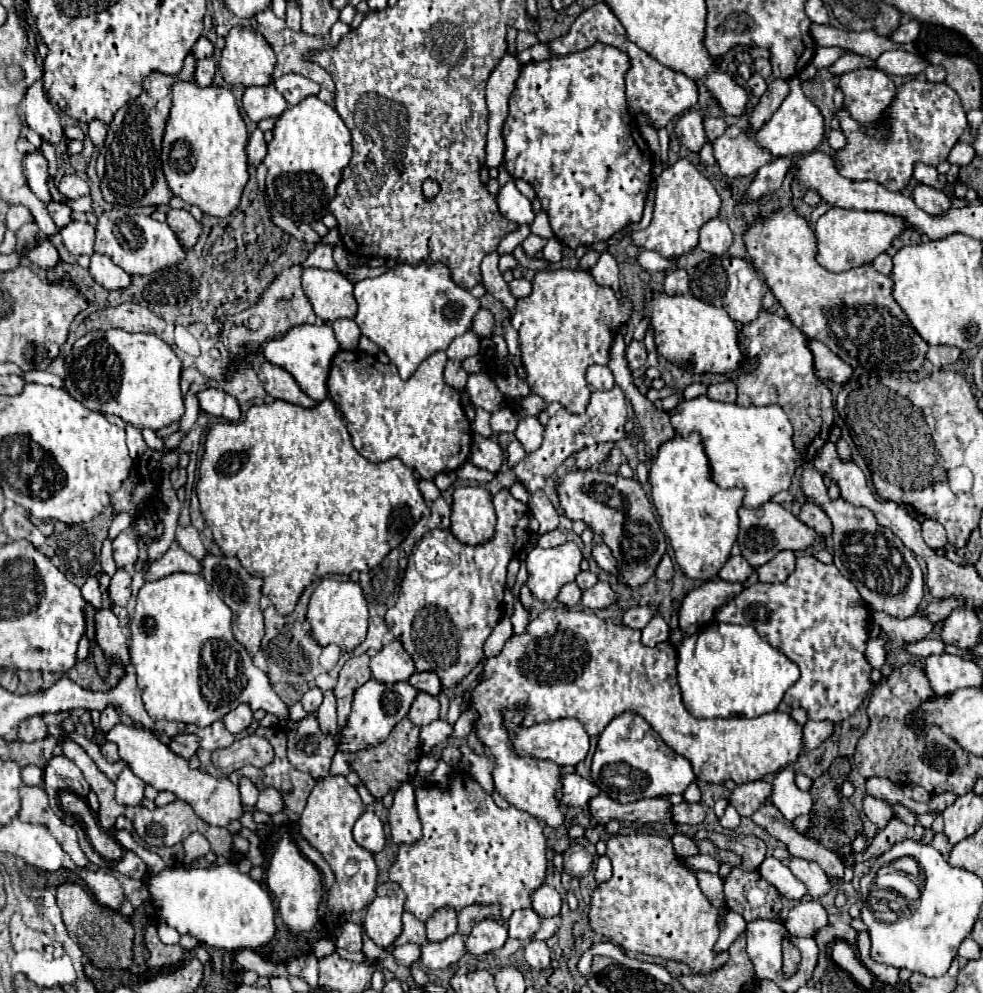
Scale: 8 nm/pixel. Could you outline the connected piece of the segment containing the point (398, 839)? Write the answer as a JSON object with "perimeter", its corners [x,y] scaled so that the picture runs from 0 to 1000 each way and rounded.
{"perimeter":[[[409,791],[401,801],[401,811],[395,821],[397,839],[401,849],[421,849],[429,843],[429,829],[425,825],[425,815],[421,807],[421,791]]]}

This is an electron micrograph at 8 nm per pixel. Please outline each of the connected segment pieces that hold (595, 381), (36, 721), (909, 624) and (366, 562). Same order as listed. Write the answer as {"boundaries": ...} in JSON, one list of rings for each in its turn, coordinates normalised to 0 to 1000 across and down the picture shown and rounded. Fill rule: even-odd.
{"boundaries":[[[[602,368],[596,376],[596,382],[602,392],[610,392],[610,394],[621,394],[627,388],[623,374],[614,368]]],[[[41,720],[31,722],[22,728],[22,734],[20,734],[22,746],[43,746],[47,742],[49,742],[49,730],[45,728],[45,724]]],[[[887,615],[887,627],[891,627],[893,631],[897,631],[907,650],[909,652],[918,652],[918,648],[928,648],[928,646],[936,646],[942,641],[942,637],[948,635],[948,627],[942,625],[942,621],[926,621],[926,623],[907,623],[905,619],[901,617],[895,617],[895,615]]],[[[281,402],[277,406],[254,410],[254,414],[250,416],[250,422],[244,426],[218,428],[210,440],[210,458],[208,458],[208,464],[203,470],[203,484],[201,484],[199,496],[201,496],[201,505],[203,505],[203,515],[208,519],[212,533],[216,535],[220,549],[226,553],[226,557],[230,561],[240,561],[256,581],[269,583],[267,597],[279,607],[281,615],[287,619],[295,619],[299,615],[305,599],[317,585],[330,581],[334,577],[354,579],[358,575],[376,575],[378,571],[383,571],[401,551],[405,551],[409,547],[409,541],[413,541],[413,537],[425,527],[425,523],[437,517],[437,513],[425,492],[425,484],[423,484],[421,476],[405,460],[399,460],[391,466],[376,466],[360,452],[356,436],[352,432],[352,424],[338,402],[323,406],[319,412],[309,412],[305,408],[297,408],[297,406]]]]}

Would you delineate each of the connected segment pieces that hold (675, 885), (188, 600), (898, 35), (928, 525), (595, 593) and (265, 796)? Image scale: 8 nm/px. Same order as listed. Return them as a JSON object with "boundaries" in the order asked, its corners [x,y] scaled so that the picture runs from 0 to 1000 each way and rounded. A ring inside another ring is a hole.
{"boundaries":[[[[651,839],[623,841],[616,859],[623,867],[623,883],[614,889],[608,889],[602,899],[598,927],[604,940],[619,944],[621,948],[629,950],[635,958],[698,970],[706,980],[712,982],[726,980],[741,968],[743,964],[741,958],[728,960],[726,956],[726,950],[730,948],[730,940],[732,940],[730,936],[732,921],[714,899],[706,877],[698,873],[694,865],[688,861],[686,851],[680,843],[651,841]]],[[[181,576],[146,588],[140,597],[138,613],[132,621],[132,660],[140,680],[140,690],[144,694],[144,706],[153,722],[169,722],[173,726],[210,732],[228,722],[232,716],[240,714],[244,708],[252,708],[256,716],[269,714],[271,718],[291,724],[293,712],[279,698],[273,680],[256,668],[256,662],[238,644],[234,623],[236,617],[232,609],[214,593],[205,579]]],[[[928,19],[926,23],[916,25],[914,31],[905,39],[911,41],[911,43],[926,43],[926,41],[930,41],[934,37],[934,33],[936,33],[936,23],[932,19]]],[[[940,525],[938,527],[938,541],[942,545],[942,549],[950,555],[960,553],[962,551],[962,533],[958,529],[954,529],[954,525]]],[[[608,585],[604,591],[600,591],[592,597],[590,607],[594,611],[600,611],[600,613],[614,613],[614,611],[625,607],[625,595],[619,593],[619,587]]],[[[269,795],[264,799],[264,803],[262,803],[260,815],[279,821],[279,819],[287,817],[287,811],[289,811],[289,799],[287,797],[283,797],[283,795]]]]}

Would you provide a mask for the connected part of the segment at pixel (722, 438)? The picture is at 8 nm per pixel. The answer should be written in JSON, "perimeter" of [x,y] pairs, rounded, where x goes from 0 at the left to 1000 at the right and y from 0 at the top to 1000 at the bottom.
{"perimeter":[[[714,398],[690,406],[682,422],[692,438],[704,434],[712,436],[726,484],[734,490],[757,492],[757,511],[761,513],[771,513],[789,496],[802,492],[808,476],[816,470],[816,458],[806,444],[806,426],[793,408],[753,410],[724,404]]]}

